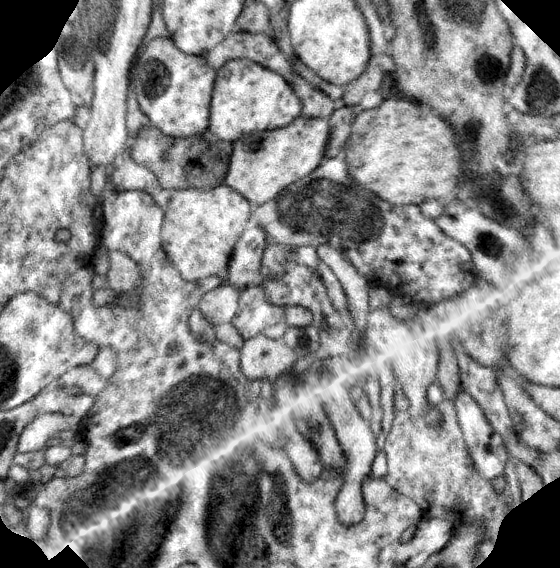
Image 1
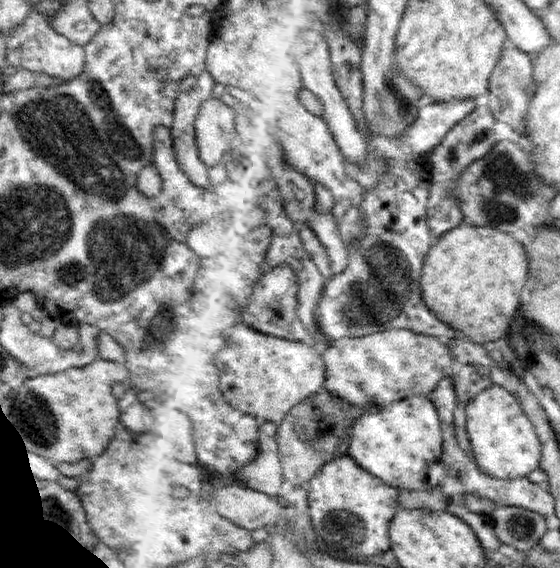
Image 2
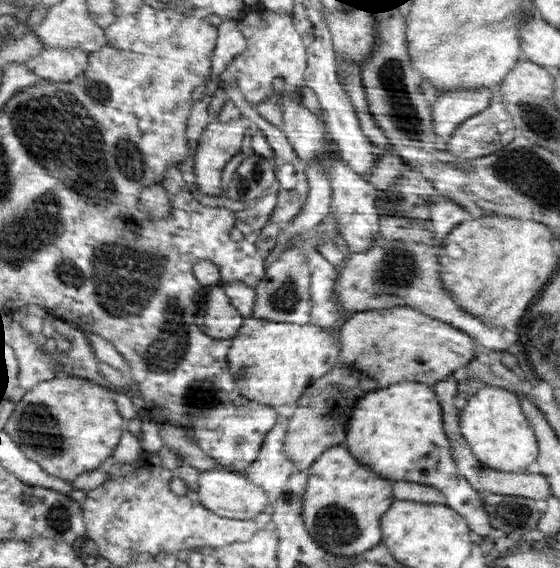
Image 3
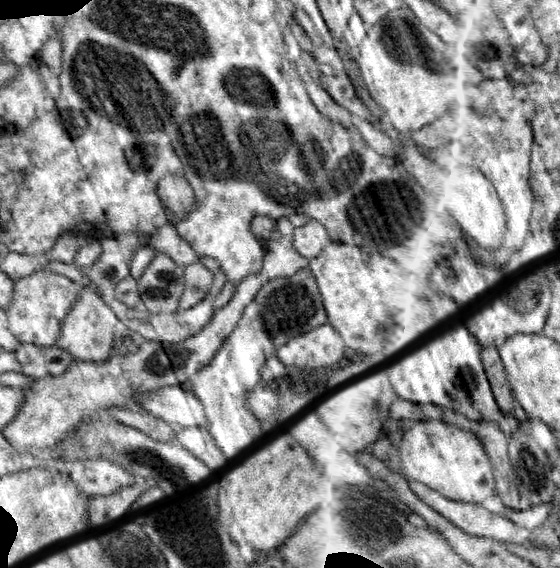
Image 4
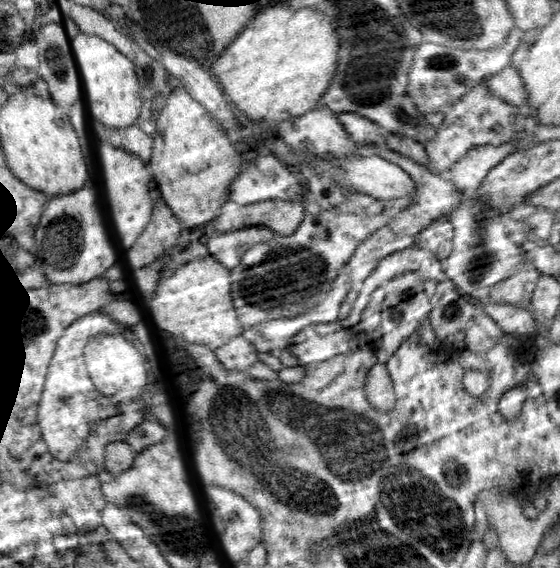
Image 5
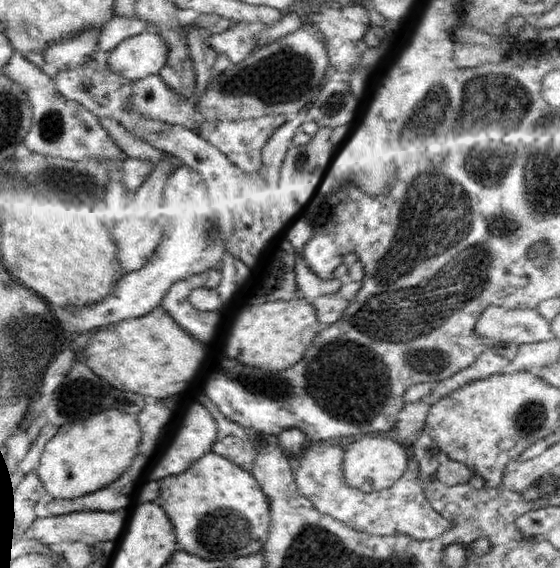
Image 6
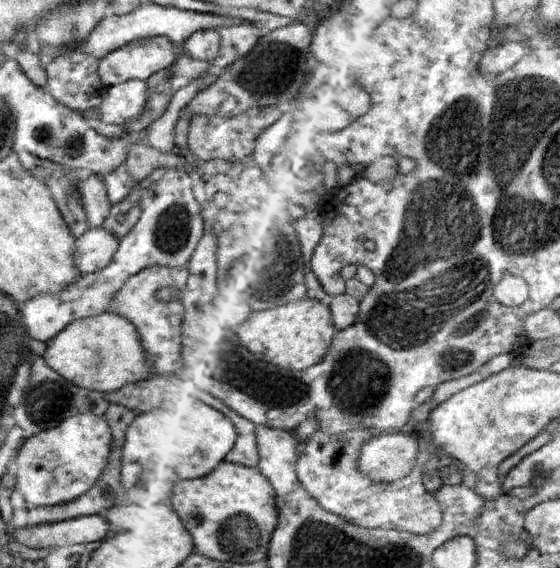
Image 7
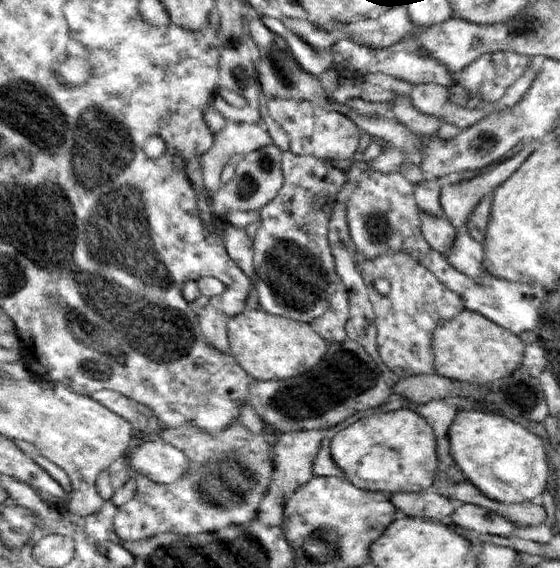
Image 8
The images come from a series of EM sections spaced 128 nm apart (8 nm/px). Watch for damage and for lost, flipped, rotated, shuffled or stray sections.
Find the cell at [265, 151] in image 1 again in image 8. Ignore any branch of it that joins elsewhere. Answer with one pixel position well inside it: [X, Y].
[471, 348]

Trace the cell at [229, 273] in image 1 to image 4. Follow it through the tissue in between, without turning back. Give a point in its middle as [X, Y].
[286, 307]

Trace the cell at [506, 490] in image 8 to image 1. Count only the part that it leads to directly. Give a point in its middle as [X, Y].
[327, 33]

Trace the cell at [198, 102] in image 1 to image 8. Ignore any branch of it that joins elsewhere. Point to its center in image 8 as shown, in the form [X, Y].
[329, 522]

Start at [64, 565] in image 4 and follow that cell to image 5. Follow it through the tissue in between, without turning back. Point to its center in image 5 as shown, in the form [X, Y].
[530, 9]

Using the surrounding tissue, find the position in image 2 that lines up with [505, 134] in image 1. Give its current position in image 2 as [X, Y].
[544, 234]

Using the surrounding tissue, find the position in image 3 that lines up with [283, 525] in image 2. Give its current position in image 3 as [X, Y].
[282, 520]

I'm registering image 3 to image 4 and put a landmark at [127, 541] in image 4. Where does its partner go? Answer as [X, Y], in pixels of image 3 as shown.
[537, 124]

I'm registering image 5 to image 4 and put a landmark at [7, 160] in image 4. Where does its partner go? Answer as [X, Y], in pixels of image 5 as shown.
[520, 438]

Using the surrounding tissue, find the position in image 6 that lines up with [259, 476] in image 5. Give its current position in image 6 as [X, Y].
[457, 304]

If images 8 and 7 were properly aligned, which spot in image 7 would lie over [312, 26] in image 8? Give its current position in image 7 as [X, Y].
[243, 17]

